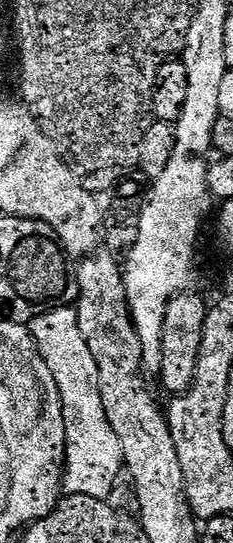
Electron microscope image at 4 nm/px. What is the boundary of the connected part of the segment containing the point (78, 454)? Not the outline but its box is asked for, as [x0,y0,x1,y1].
[29,305,125,499]

